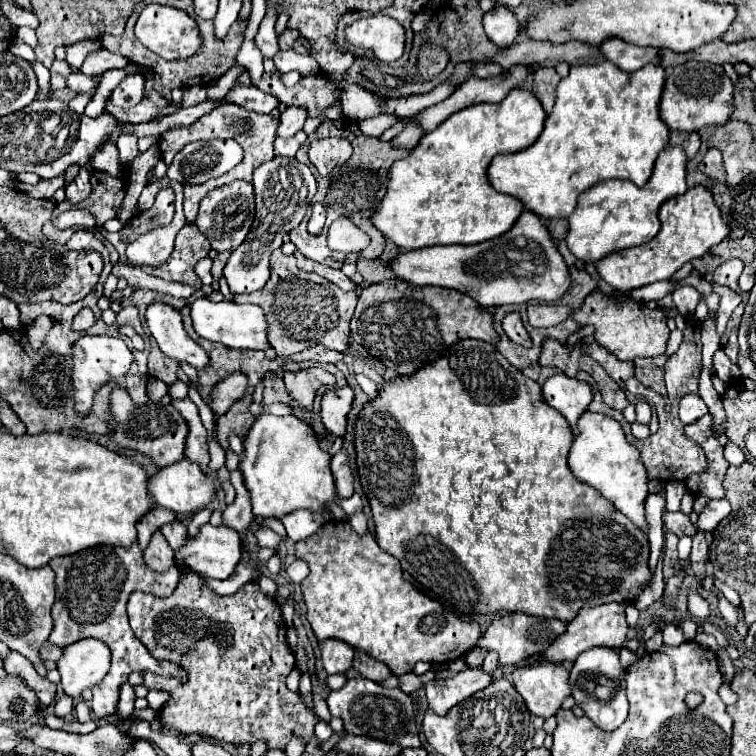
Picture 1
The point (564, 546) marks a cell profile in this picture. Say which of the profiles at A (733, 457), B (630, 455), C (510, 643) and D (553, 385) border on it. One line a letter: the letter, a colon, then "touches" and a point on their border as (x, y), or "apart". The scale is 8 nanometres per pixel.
A: apart
B: touches (599, 491)
C: touches (533, 615)
D: touches (556, 410)

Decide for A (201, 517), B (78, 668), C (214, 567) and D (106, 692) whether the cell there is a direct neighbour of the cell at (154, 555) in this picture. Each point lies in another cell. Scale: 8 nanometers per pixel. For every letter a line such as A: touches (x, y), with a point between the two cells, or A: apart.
A: apart
B: apart
C: touches (175, 559)
D: touches (151, 568)

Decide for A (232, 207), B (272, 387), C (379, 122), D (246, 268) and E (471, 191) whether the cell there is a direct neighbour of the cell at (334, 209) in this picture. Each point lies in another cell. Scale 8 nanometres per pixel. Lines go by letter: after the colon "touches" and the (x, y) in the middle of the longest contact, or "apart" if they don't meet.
A: apart
B: apart
C: touches (365, 134)
D: touches (312, 175)
E: touches (385, 194)

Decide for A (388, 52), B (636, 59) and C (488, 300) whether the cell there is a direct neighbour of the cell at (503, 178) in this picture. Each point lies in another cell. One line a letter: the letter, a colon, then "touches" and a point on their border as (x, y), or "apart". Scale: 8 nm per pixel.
A: apart
B: touches (626, 70)
C: touches (535, 213)

